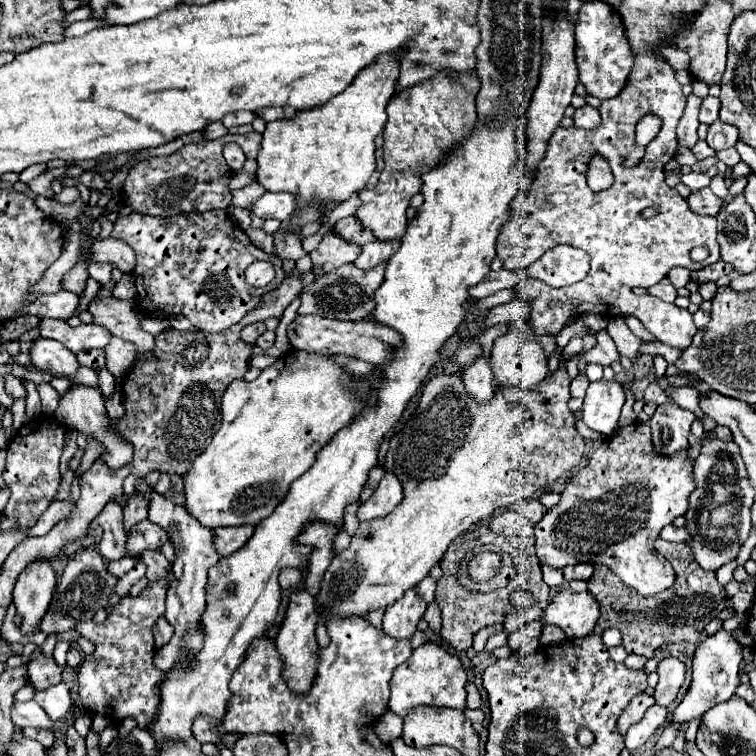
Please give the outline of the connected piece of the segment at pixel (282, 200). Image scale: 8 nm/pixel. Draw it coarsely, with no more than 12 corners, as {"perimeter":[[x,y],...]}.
{"perimeter":[[265,192],[251,204],[251,214],[283,222],[295,200],[287,192]]}

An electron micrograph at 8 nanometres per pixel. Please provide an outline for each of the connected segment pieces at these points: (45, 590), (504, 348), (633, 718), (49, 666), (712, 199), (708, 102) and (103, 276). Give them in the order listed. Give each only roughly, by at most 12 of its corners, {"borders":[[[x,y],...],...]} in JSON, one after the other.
{"borders":[[[29,564],[13,590],[21,634],[41,632],[55,588],[51,564]],[[517,326],[495,340],[489,366],[503,388],[533,388],[549,372]],[[635,696],[617,720],[617,732],[625,738],[629,726],[641,720],[655,704],[653,696]],[[45,654],[29,662],[35,692],[61,682],[61,668]],[[709,188],[691,192],[687,204],[695,214],[715,216],[723,200]],[[707,96],[699,122],[713,124],[719,114],[719,98]],[[95,262],[89,265],[90,277],[111,280],[112,265]]]}

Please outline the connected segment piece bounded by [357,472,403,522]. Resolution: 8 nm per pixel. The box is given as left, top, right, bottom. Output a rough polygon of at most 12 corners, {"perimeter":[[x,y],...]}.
{"perimeter":[[385,472],[377,492],[359,506],[357,518],[389,514],[403,498],[403,486]]}

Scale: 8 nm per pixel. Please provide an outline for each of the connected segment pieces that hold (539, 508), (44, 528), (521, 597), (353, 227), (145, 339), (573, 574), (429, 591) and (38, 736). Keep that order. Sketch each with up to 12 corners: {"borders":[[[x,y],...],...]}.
{"borders":[[[527,500],[523,516],[537,524],[547,508],[539,500]],[[57,500],[31,528],[29,536],[47,534],[75,508],[71,500]],[[511,592],[513,608],[531,608],[537,600],[531,592]],[[355,216],[343,218],[333,226],[333,234],[363,246],[373,242],[369,230],[361,230]],[[93,300],[97,326],[133,342],[137,360],[151,360],[156,337],[141,330],[135,302]],[[593,564],[563,568],[567,582],[589,580]],[[421,580],[415,588],[419,598],[427,604],[435,598],[435,580]],[[33,730],[31,738],[49,748],[55,742],[51,730]]]}

